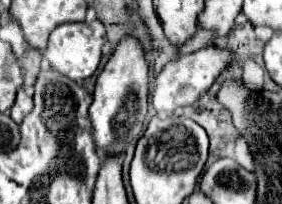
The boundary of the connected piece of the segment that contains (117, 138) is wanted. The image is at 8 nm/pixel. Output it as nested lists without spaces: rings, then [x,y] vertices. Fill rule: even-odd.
[[[125,35],[115,47],[103,71],[99,73],[93,91],[93,103],[89,107],[93,137],[97,147],[105,155],[109,153],[123,155],[125,147],[137,137],[141,137],[147,115],[147,97],[149,97],[149,65],[145,61],[143,45],[135,37]]]

